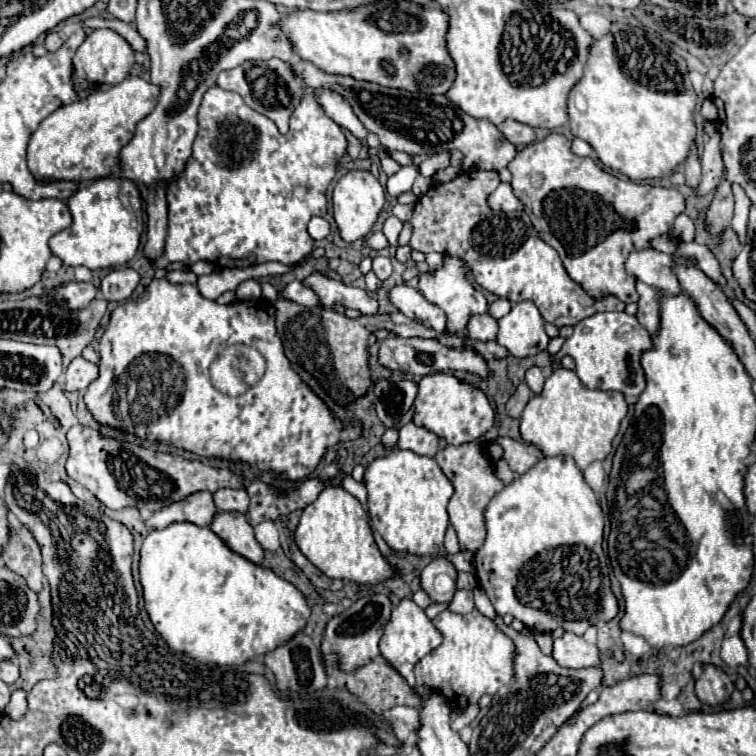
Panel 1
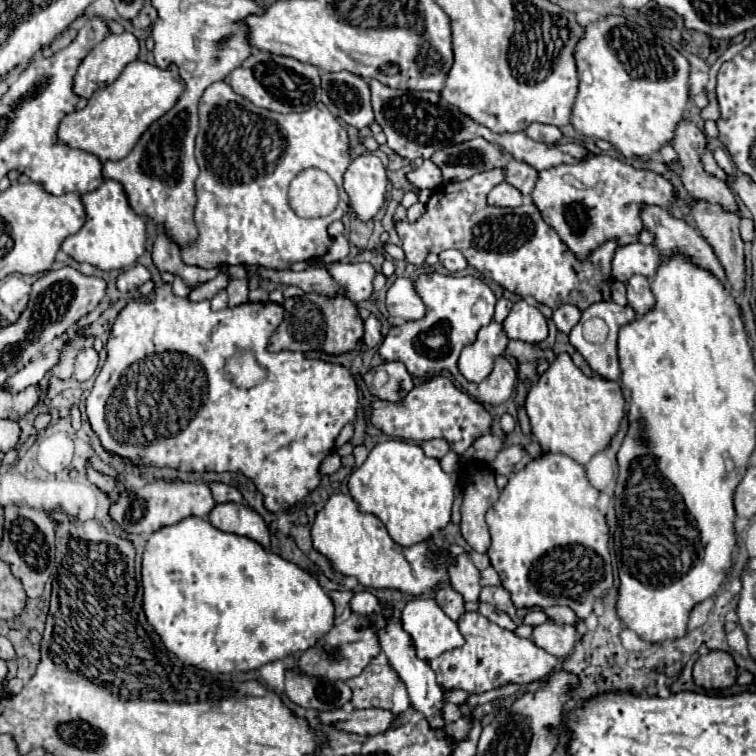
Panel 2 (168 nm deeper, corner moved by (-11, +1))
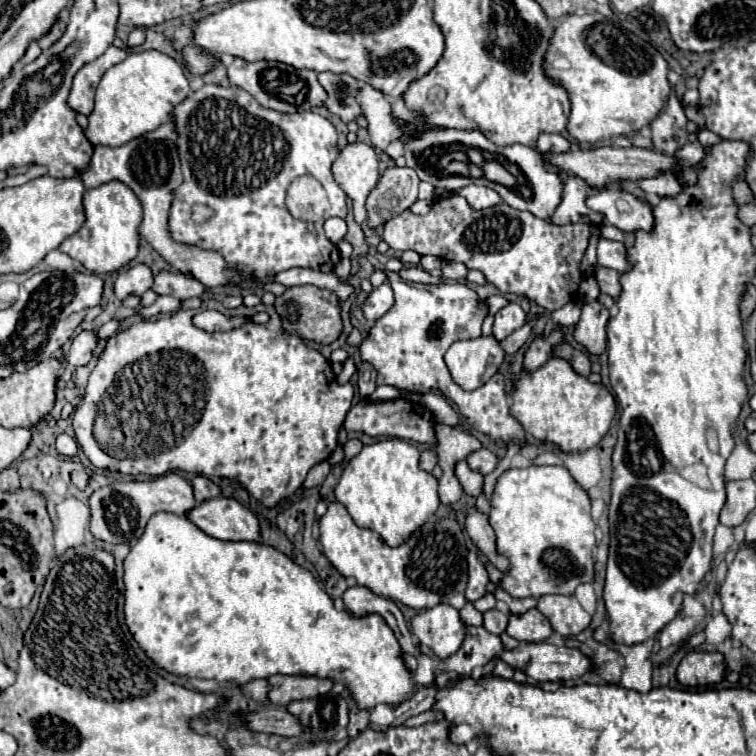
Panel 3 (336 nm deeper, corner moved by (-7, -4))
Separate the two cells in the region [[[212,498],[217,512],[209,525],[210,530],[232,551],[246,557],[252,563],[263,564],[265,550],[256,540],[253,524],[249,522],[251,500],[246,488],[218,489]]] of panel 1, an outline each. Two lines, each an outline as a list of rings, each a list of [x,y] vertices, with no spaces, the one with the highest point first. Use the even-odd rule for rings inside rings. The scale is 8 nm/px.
[[[246,488],[218,489],[212,495],[217,512],[238,512],[248,514],[251,502]]]
[[[216,512],[209,528],[216,533],[232,551],[257,563],[263,564],[265,550],[254,534],[248,514],[238,512]]]

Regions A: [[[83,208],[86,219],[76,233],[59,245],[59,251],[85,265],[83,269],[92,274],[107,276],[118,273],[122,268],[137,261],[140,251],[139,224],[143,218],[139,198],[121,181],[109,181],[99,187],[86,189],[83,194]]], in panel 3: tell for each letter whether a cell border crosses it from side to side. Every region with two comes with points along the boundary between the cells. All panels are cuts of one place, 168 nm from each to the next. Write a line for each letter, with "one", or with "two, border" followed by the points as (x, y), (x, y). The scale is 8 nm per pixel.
A: one

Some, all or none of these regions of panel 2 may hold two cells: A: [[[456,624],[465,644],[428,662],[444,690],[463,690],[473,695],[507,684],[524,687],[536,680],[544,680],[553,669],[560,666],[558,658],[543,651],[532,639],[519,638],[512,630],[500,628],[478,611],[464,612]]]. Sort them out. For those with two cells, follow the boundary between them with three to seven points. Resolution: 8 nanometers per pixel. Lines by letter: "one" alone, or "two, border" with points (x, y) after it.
A: one

